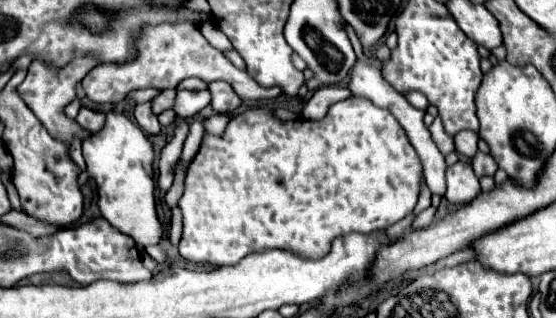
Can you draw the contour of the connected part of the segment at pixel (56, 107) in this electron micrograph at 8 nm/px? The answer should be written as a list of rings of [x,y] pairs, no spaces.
[[[79,57],[75,61],[83,61],[83,65],[81,63],[69,63],[65,69],[59,69],[59,71],[51,69],[51,67],[45,67],[39,61],[33,61],[27,69],[26,79],[17,88],[19,95],[21,95],[27,106],[33,111],[37,119],[45,125],[45,129],[49,131],[49,135],[53,139],[61,141],[67,147],[71,147],[73,139],[85,141],[87,137],[91,137],[85,131],[85,127],[81,127],[79,123],[77,123],[77,133],[73,133],[75,121],[65,115],[65,105],[73,101],[73,97],[75,97],[75,85],[87,75],[87,71],[91,67],[97,65],[97,59],[93,59],[93,57]]]

